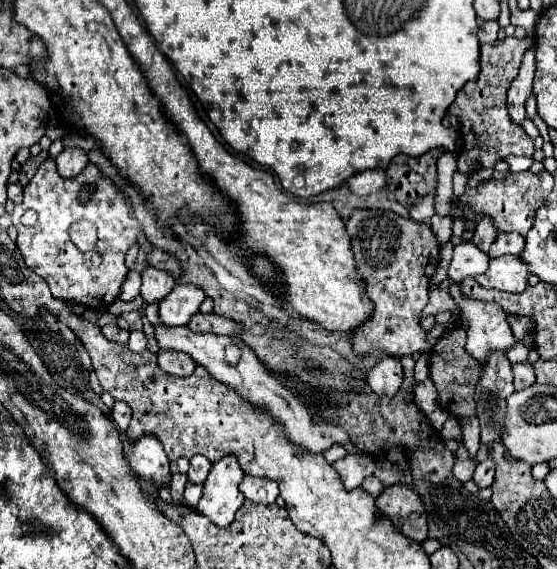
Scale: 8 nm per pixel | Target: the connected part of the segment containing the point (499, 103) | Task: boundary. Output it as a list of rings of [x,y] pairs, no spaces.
[[[533,36],[519,38],[505,38],[503,42],[497,40],[497,44],[481,44],[481,70],[479,76],[465,84],[463,90],[457,94],[455,102],[449,106],[449,114],[455,114],[461,118],[461,136],[463,136],[463,150],[457,154],[459,170],[465,174],[471,174],[477,166],[493,168],[497,160],[503,160],[509,154],[521,154],[531,156],[535,152],[533,138],[529,138],[521,126],[515,126],[507,114],[507,90],[515,76],[519,74],[521,58],[523,54],[533,46]]]

